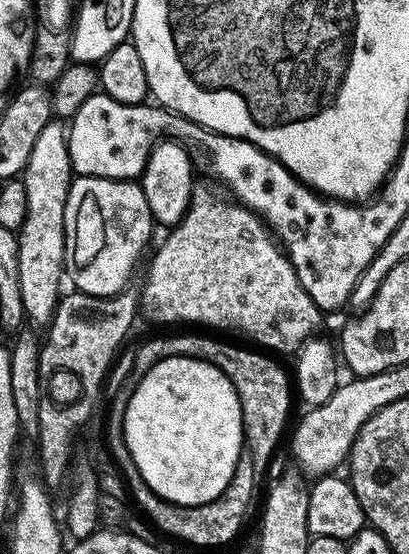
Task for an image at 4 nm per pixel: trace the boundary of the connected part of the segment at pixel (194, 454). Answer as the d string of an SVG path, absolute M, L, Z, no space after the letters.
M168 357L163 359L159 363L155 363L151 367L151 371L147 371L147 375L143 375L143 379L132 386L129 402L125 408L123 435L127 443L127 451L141 476L141 482L152 493L159 495L165 501L170 501L172 505L202 505L207 503L218 497L227 487L227 483L231 483L233 472L237 470L237 464L243 450L245 428L241 418L240 399L239 395L236 394L236 387L219 366L212 365L209 361L202 361L199 357Z

